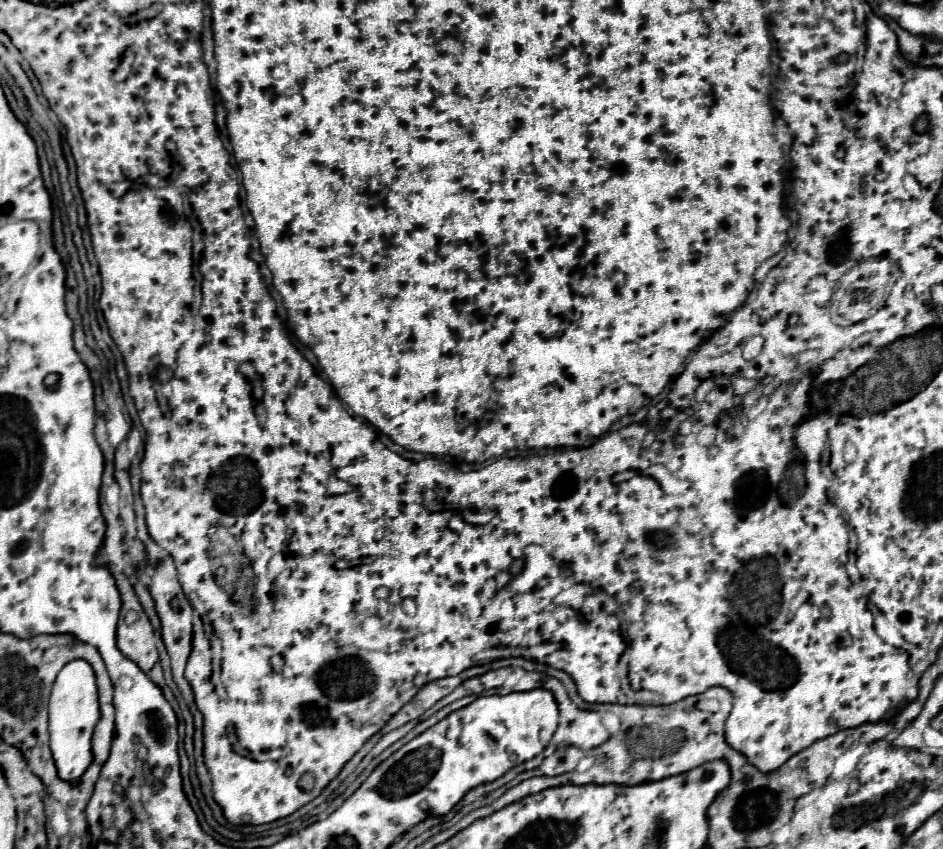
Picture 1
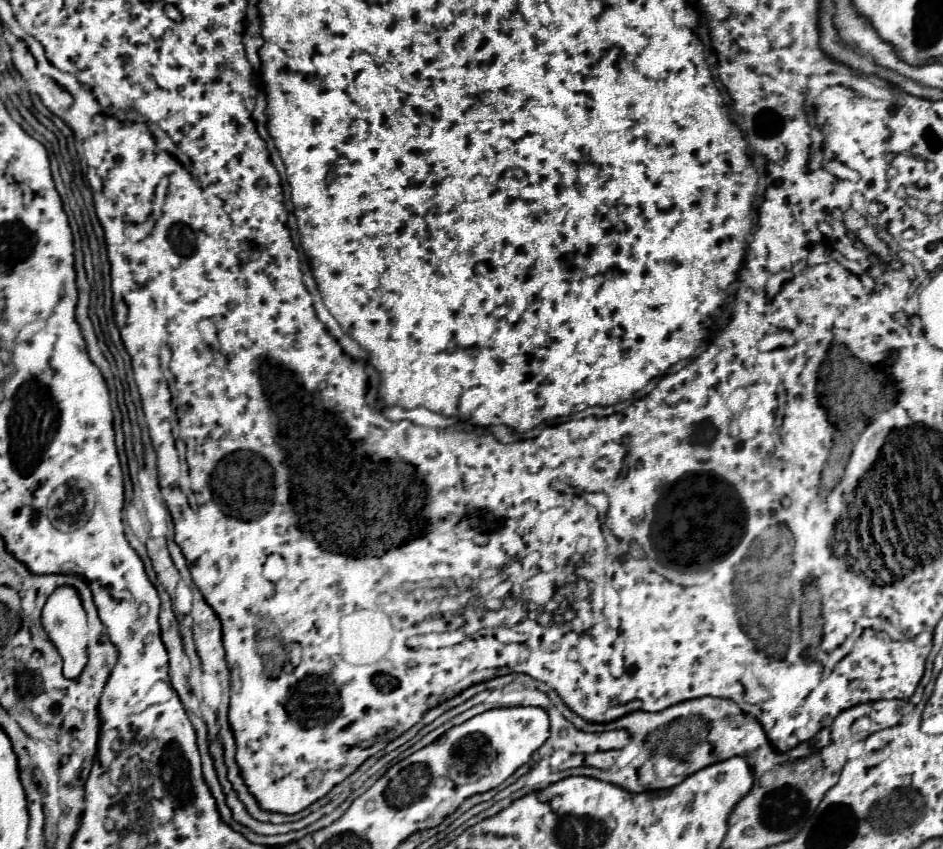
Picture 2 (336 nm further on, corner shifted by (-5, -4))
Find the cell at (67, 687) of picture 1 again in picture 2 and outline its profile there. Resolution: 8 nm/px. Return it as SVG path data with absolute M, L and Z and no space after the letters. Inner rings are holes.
M59 587L55 589L55 593L47 599L45 607L43 607L43 627L49 635L49 639L53 641L53 645L59 649L59 655L63 657L63 675L67 679L79 679L79 675L83 673L85 665L87 665L87 619L85 619L85 611L83 605L79 601L79 595L73 587Z

